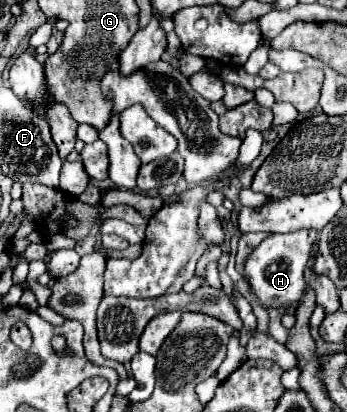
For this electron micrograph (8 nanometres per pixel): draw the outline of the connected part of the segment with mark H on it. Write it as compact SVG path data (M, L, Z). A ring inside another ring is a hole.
M301 229L297 233L273 233L263 239L257 249L249 255L245 263L245 273L249 275L251 293L259 299L265 307L287 307L297 303L305 291L305 277L301 275L307 269L311 247L317 241L315 229Z

